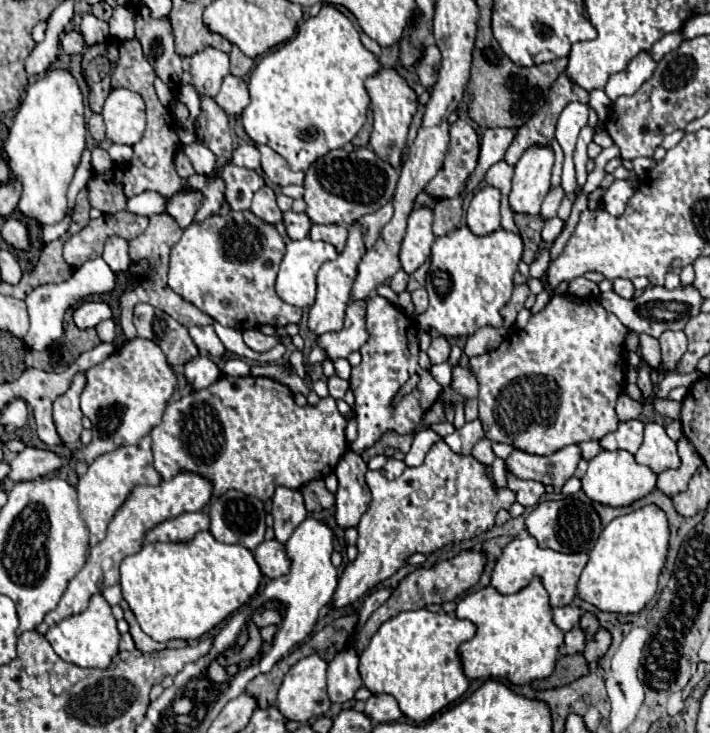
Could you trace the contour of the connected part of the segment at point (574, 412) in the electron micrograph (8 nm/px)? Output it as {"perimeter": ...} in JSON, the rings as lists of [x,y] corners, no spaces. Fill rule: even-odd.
{"perimeter":[[[552,295],[548,305],[538,315],[532,315],[522,331],[508,335],[498,349],[470,359],[480,385],[478,407],[486,437],[490,441],[510,443],[526,453],[552,455],[566,445],[598,441],[616,431],[620,419],[614,407],[626,383],[624,371],[628,367],[624,355],[626,335],[628,329],[598,299]]]}

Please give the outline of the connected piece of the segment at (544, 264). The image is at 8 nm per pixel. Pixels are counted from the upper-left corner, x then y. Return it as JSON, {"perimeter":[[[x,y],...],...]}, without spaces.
{"perimeter":[[[544,247],[544,249],[540,249],[538,257],[530,263],[530,275],[532,277],[542,277],[544,271],[548,269],[548,263],[550,263],[550,247]]]}

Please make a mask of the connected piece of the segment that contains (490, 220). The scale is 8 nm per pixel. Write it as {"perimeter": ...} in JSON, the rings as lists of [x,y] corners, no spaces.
{"perimeter":[[[484,185],[468,205],[466,223],[472,233],[488,235],[500,229],[500,189]]]}

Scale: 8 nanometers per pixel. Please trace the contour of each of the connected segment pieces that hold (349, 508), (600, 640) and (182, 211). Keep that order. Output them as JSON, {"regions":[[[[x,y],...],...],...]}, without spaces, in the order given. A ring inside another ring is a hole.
{"regions":[[[[346,451],[346,455],[340,459],[340,463],[336,465],[334,473],[338,477],[338,491],[336,491],[336,523],[340,527],[356,527],[362,513],[368,509],[368,503],[370,503],[370,491],[368,491],[368,485],[366,485],[366,475],[368,467],[364,463],[364,459],[352,451]]],[[[600,627],[600,629],[598,629],[598,633],[596,633],[592,639],[588,639],[588,641],[586,641],[586,649],[582,651],[584,659],[586,659],[588,663],[600,661],[600,659],[604,657],[604,653],[608,651],[610,643],[612,643],[612,635],[610,635],[606,629],[602,629],[602,627]]],[[[180,191],[178,195],[174,195],[172,199],[166,201],[166,215],[172,215],[172,219],[176,219],[178,227],[188,227],[192,223],[194,213],[198,211],[202,203],[202,193],[200,191]]]]}

